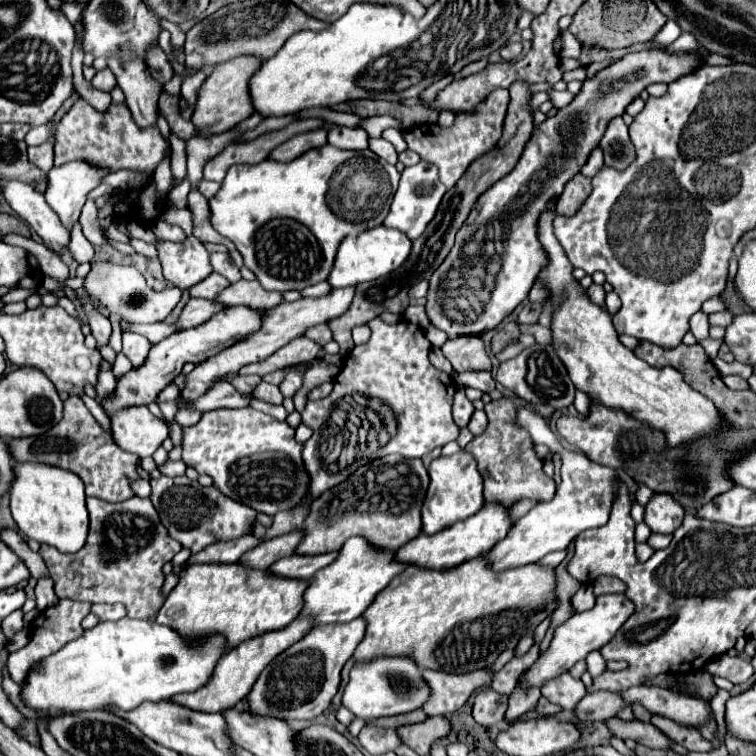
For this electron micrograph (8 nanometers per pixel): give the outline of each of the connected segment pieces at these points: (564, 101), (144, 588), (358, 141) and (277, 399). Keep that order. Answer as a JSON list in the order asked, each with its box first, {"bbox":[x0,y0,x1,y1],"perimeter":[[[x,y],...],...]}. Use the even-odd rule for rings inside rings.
[{"bbox":[548,89,574,107],"perimeter":[[[550,89],[548,93],[550,93],[550,101],[554,103],[554,107],[566,107],[574,99],[574,95],[570,91],[554,91],[554,89]]]},{"bbox":[40,497,182,619],"perimeter":[[[130,497],[120,503],[102,499],[86,499],[90,511],[90,531],[86,545],[76,553],[60,553],[56,547],[40,545],[50,577],[54,579],[56,595],[60,599],[88,601],[88,603],[122,603],[132,619],[152,619],[164,603],[160,593],[164,583],[162,565],[168,563],[182,547],[172,539],[160,517],[146,497]],[[134,539],[148,539],[138,547]],[[132,551],[132,553],[130,553]]]},{"bbox":[328,127,368,149],"perimeter":[[[334,127],[332,131],[328,131],[328,143],[338,147],[338,149],[366,149],[368,135],[362,129]]]},{"bbox":[252,381,284,405],"perimeter":[[[264,381],[254,389],[252,395],[254,395],[256,399],[266,401],[266,403],[272,403],[272,405],[282,405],[282,401],[284,401],[280,389],[278,389],[276,385],[270,385],[270,383],[264,383]]]}]

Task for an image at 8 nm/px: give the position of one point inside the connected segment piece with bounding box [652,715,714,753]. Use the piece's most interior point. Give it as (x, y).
(690, 738)

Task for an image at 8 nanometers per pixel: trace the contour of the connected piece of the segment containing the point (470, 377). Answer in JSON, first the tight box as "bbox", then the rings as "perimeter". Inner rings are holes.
{"bbox":[456,371,496,393],"perimeter":[[[472,371],[472,373],[460,373],[456,377],[456,383],[462,387],[474,387],[480,389],[482,393],[490,393],[496,387],[496,381],[492,379],[492,375],[488,371]]]}

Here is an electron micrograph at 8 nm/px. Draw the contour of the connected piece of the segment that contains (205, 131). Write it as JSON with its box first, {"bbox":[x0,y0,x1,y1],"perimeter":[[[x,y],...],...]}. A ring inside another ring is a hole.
{"bbox":[190,57,260,137],"perimeter":[[[252,57],[230,59],[228,63],[214,67],[214,71],[206,77],[198,91],[198,99],[190,117],[192,125],[196,127],[196,137],[212,137],[224,133],[252,115],[252,101],[248,99],[248,75],[256,71],[256,67],[260,67],[260,63],[256,63],[256,59]]]}

